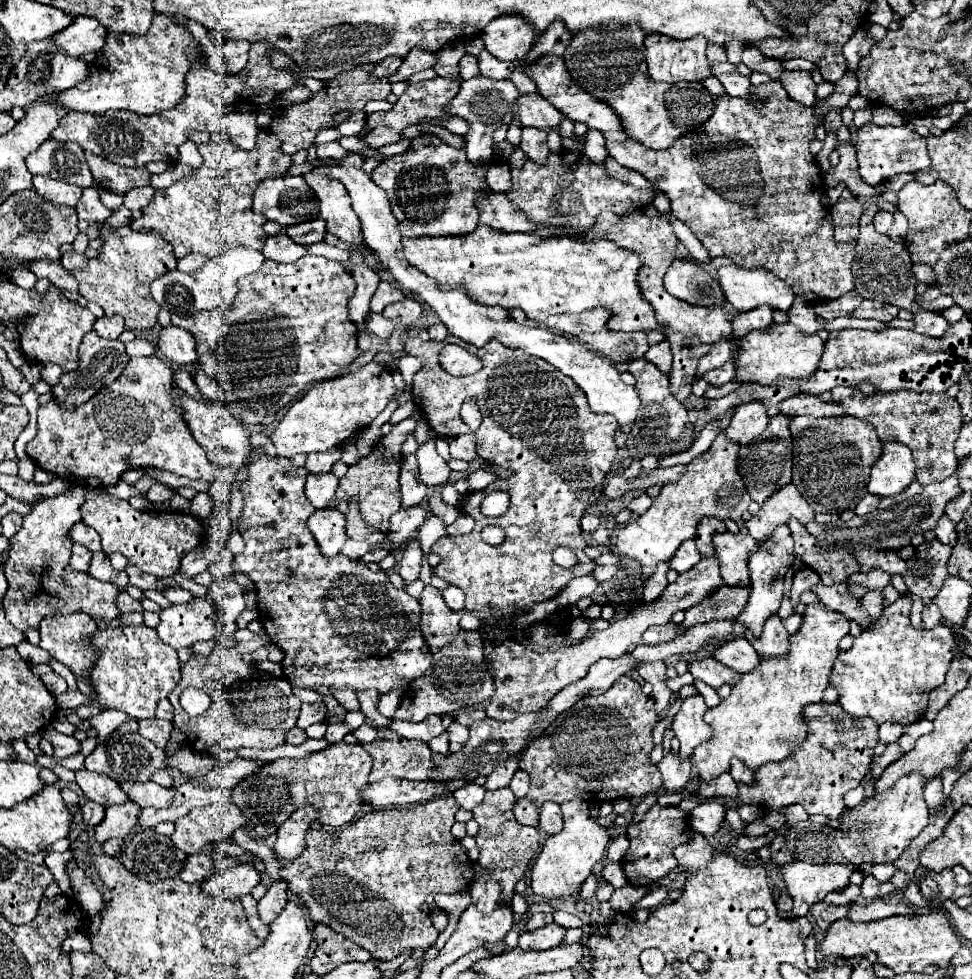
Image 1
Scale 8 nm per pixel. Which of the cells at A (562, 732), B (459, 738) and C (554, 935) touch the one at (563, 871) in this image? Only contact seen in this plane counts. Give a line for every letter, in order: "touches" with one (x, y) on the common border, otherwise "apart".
A: touches (579, 799)
B: apart
C: apart

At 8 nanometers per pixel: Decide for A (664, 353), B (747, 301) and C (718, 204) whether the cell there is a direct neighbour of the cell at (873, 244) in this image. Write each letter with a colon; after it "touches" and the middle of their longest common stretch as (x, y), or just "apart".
A: apart
B: apart
C: touches (851, 264)

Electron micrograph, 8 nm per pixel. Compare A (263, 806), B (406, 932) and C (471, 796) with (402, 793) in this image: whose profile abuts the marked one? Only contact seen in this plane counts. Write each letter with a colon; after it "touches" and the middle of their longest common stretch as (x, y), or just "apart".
A: touches (362, 795)
B: touches (411, 804)
C: touches (460, 787)

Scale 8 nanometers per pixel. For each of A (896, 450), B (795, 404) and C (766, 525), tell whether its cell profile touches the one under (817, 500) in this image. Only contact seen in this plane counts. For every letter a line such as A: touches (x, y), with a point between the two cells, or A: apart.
A: touches (871, 467)
B: touches (817, 417)
C: touches (803, 497)

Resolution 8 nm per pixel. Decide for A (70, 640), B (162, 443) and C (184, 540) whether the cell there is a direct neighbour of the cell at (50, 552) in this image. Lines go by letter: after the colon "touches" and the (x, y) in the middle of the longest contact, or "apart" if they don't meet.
A: touches (65, 614)
B: touches (79, 485)
C: touches (81, 504)

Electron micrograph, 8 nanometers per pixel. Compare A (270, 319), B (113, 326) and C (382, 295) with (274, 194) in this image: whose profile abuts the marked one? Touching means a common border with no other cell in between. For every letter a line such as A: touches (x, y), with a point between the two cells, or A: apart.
A: apart
B: apart
C: apart

